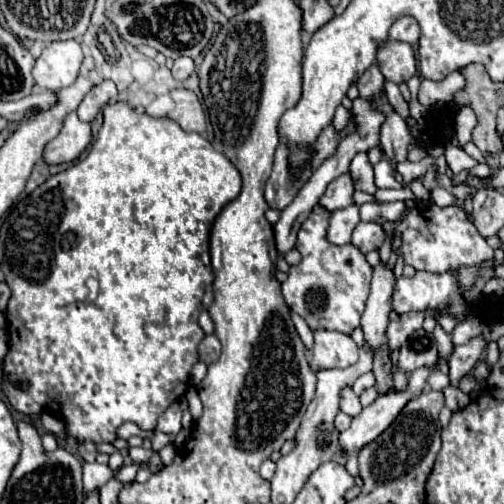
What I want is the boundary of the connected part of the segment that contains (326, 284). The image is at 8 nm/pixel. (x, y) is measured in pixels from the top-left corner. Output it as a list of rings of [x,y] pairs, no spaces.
[[[316,206],[310,218],[302,224],[296,248],[302,254],[298,266],[290,266],[288,280],[282,284],[282,294],[288,308],[300,314],[312,330],[338,330],[350,334],[358,324],[370,294],[372,268],[354,246],[330,246],[326,242],[330,212]]]

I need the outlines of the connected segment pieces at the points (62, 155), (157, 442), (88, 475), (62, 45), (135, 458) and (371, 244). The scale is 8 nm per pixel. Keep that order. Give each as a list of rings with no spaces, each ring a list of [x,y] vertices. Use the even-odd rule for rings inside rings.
[[[70,112],[60,134],[46,146],[44,160],[48,164],[72,162],[82,154],[82,150],[90,144],[90,140],[92,140],[90,124],[82,122],[76,116],[76,112]]]
[[[154,430],[154,436],[151,438],[152,450],[158,453],[166,444],[172,444],[174,442],[174,434],[166,434],[157,430]],[[170,436],[170,438],[168,438]]]
[[[86,462],[84,464],[84,492],[92,494],[92,492],[100,490],[112,476],[114,476],[114,472],[106,464]]]
[[[76,40],[52,42],[34,64],[34,82],[48,90],[70,86],[82,64],[82,48]]]
[[[128,448],[128,456],[132,458],[132,462],[148,462],[150,460],[150,456],[152,456],[154,452],[150,450],[150,448]]]
[[[358,222],[358,226],[352,232],[352,244],[362,254],[380,250],[384,240],[386,240],[386,232],[384,232],[384,224],[380,222]]]

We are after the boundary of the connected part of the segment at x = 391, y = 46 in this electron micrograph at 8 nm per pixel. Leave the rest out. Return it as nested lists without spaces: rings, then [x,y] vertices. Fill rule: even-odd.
[[[384,40],[378,44],[376,52],[376,64],[386,80],[392,80],[396,84],[406,82],[410,76],[416,74],[416,58],[414,50],[406,42],[398,40]]]

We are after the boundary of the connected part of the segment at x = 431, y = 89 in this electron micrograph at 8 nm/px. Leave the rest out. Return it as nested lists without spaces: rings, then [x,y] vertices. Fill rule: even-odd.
[[[454,72],[450,76],[446,76],[444,80],[440,82],[434,82],[434,80],[428,80],[428,78],[422,78],[420,82],[420,92],[418,92],[418,102],[424,106],[424,108],[442,108],[446,102],[450,102],[450,98],[454,96],[456,90],[460,90],[464,86],[464,76],[460,72]]]

